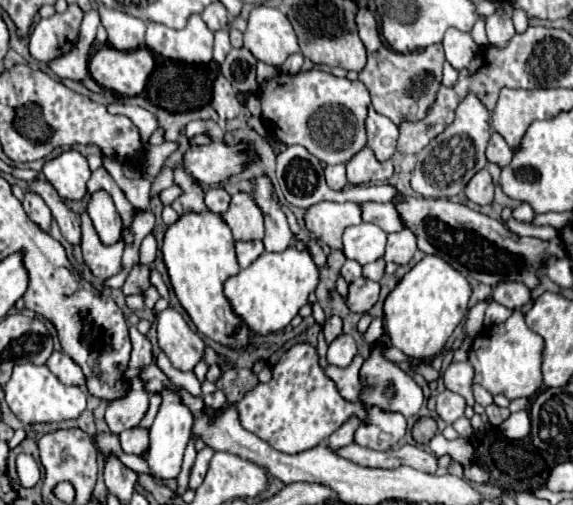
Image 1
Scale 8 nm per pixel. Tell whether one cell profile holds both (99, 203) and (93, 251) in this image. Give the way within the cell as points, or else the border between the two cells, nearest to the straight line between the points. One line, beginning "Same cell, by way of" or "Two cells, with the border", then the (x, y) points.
Two cells, with the border (87, 211), (98, 236), (104, 244), (115, 244), (115, 241), (119, 240), (124, 230)

